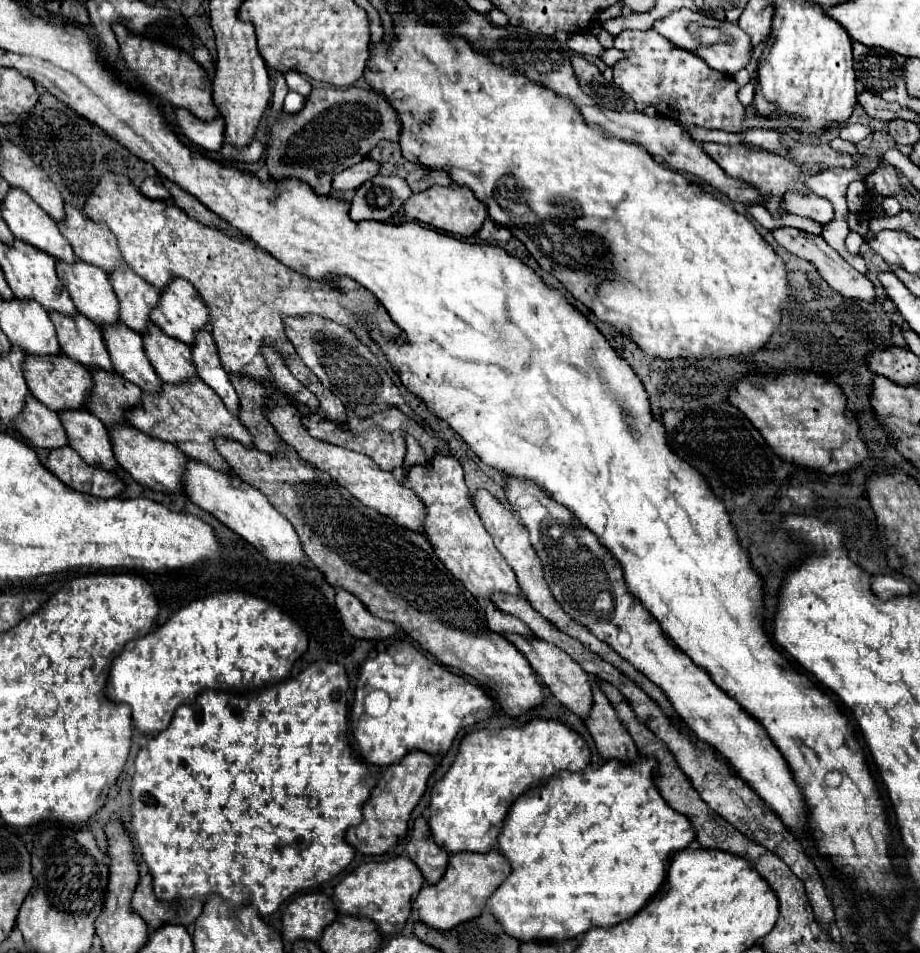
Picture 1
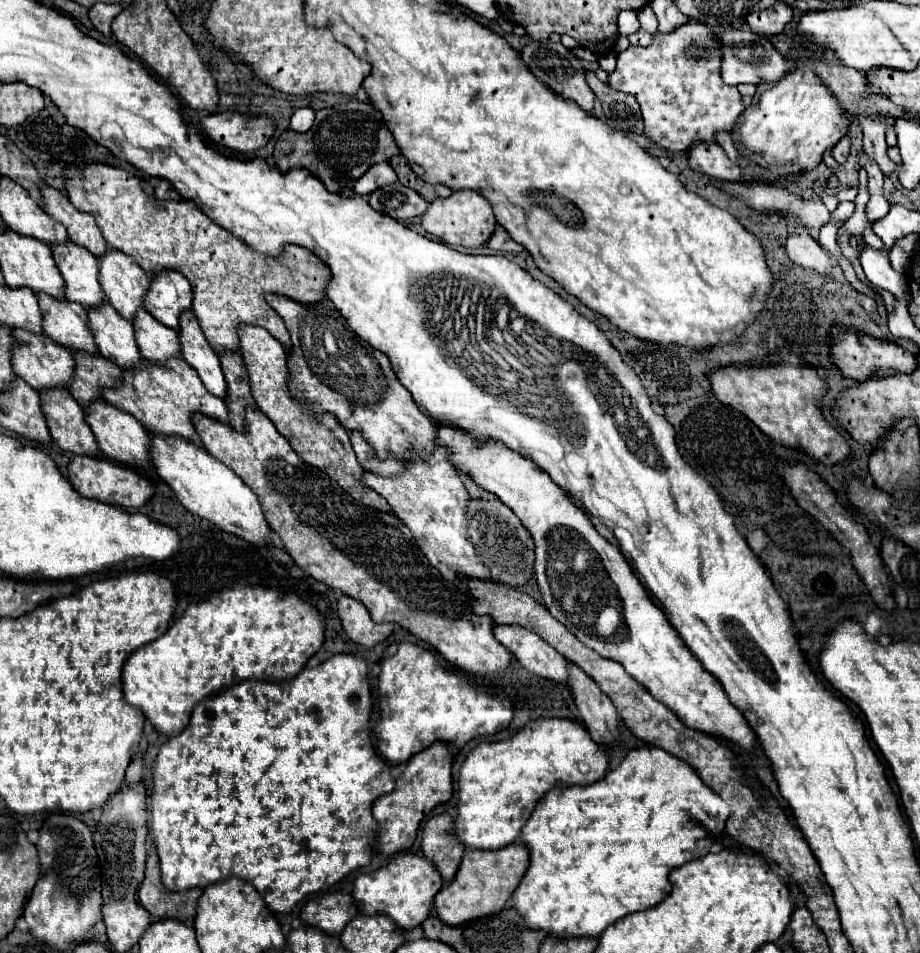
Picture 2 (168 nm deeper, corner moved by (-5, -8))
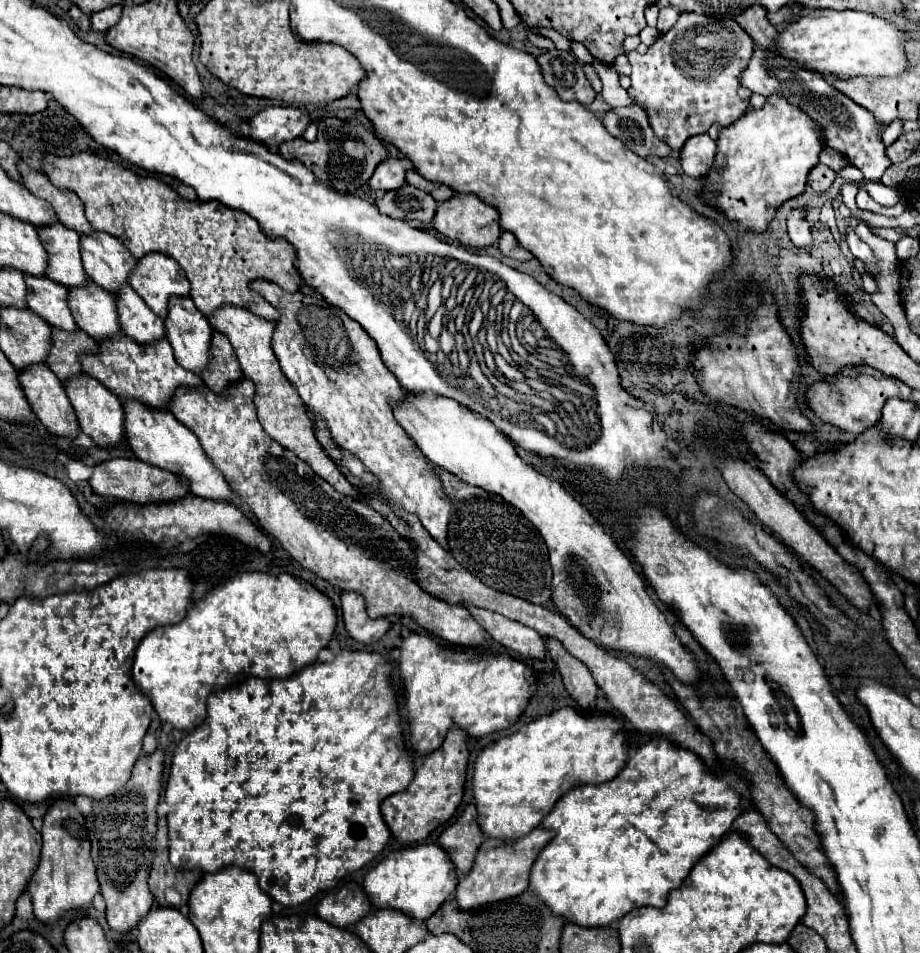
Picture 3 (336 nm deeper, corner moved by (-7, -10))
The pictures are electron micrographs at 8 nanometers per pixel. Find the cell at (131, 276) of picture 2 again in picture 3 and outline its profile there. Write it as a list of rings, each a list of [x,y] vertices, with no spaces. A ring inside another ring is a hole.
[[[106,232],[82,236],[82,262],[88,278],[110,294],[118,294],[136,268],[130,250]]]

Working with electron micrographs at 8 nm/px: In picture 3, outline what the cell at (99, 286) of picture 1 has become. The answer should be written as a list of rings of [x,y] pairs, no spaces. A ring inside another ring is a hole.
[[[46,226],[38,230],[38,236],[48,252],[46,276],[66,288],[78,288],[88,284],[88,276],[80,256],[80,234],[62,226]]]

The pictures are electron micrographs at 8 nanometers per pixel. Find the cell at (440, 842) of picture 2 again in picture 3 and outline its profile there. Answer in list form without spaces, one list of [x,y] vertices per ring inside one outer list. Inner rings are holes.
[[[464,812],[454,824],[440,832],[438,846],[448,854],[458,876],[464,876],[472,868],[474,854],[482,840],[484,836],[480,834],[480,826],[476,826],[474,812]]]

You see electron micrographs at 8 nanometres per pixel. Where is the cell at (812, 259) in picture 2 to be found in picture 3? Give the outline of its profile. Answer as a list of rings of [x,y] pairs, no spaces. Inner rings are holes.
[[[794,210],[794,212],[788,214],[788,236],[790,236],[790,240],[794,242],[796,248],[806,250],[806,244],[810,244],[814,240],[812,240],[812,234],[806,232],[808,222],[802,214],[804,214],[804,210]]]

